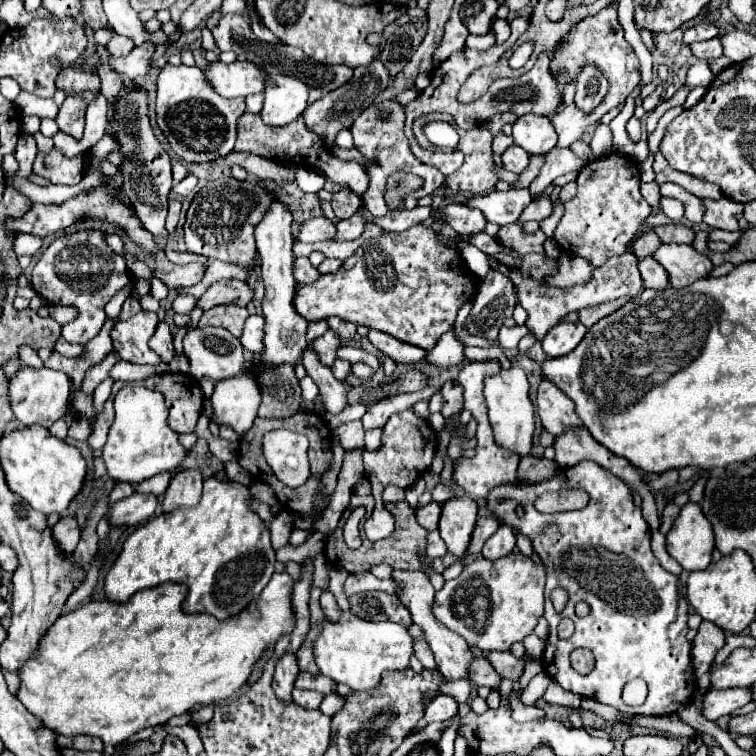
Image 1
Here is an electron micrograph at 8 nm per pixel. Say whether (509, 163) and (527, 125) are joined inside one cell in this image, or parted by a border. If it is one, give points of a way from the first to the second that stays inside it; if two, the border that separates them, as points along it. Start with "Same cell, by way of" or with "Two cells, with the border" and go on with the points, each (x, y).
Two cells, with the border (514, 144), (521, 146), (524, 150), (526, 150), (526, 152), (528, 152), (529, 155), (532, 156)

